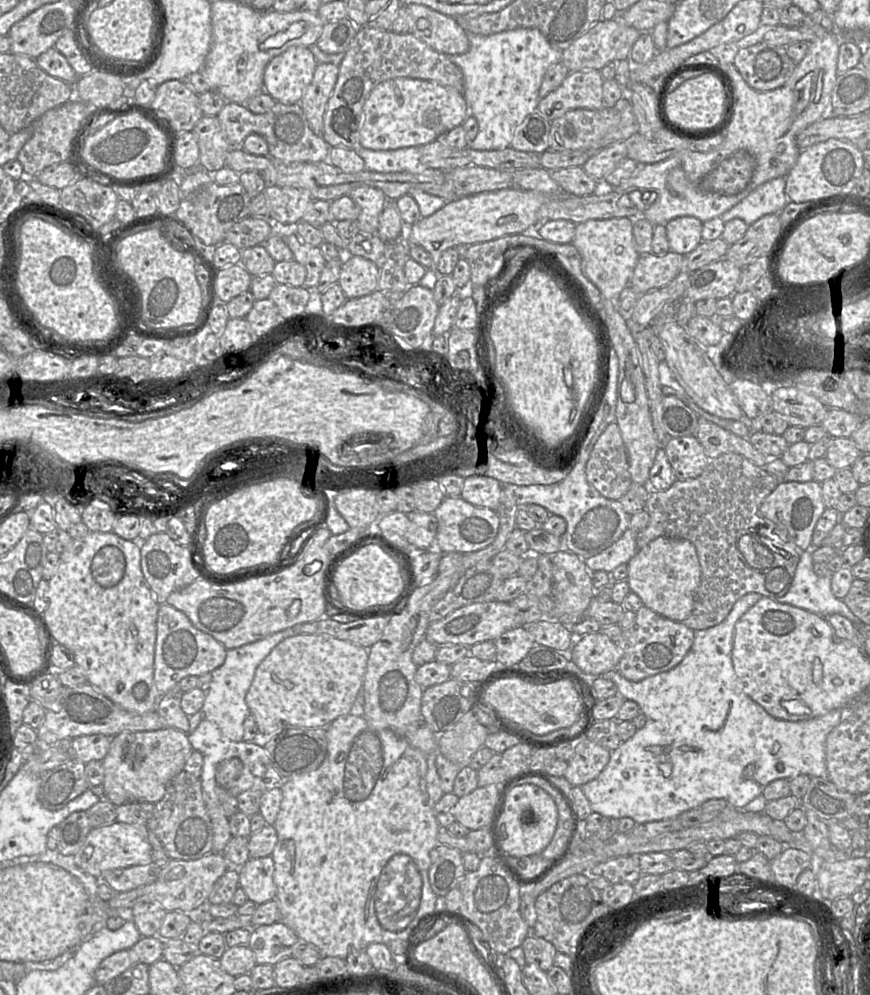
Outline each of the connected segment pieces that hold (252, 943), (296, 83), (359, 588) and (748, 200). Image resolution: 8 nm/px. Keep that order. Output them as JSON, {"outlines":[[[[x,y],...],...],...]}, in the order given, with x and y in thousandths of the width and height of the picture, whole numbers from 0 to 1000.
{"outlines":[[[[317,927],[290,932],[284,950],[292,958],[294,970],[315,971],[324,964],[334,962],[344,946],[337,935],[324,927]]],[[[336,46],[313,58],[302,74],[303,91],[318,104],[345,104],[364,66],[353,46]]],[[[425,547],[399,561],[387,572],[384,587],[392,604],[405,612],[416,612],[456,603],[467,589],[463,564],[440,549]]],[[[902,178],[884,181],[854,199],[828,219],[832,224],[841,220],[852,220],[860,227],[879,216],[895,215],[909,202],[902,195]]]]}

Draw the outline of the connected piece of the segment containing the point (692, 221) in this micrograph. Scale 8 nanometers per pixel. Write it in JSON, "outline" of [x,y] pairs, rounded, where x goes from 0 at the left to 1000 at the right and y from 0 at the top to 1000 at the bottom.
{"outline":[[[793,217],[778,218],[766,226],[767,241],[772,253],[789,257],[806,243],[808,224]]]}

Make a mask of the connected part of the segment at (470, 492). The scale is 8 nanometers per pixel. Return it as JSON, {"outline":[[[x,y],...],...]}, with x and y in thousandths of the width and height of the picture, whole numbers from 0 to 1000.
{"outline":[[[543,477],[533,481],[530,499],[538,506],[570,513],[578,487],[557,477]]]}

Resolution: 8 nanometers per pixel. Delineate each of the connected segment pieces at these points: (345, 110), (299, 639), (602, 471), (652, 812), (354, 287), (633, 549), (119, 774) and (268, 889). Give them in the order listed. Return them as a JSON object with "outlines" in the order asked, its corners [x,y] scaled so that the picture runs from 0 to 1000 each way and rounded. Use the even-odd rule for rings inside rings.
{"outlines":[[[[413,28],[390,65],[389,77],[372,114],[370,138],[377,146],[402,150],[415,147],[417,107],[423,95],[436,83],[457,77],[498,81],[532,93],[531,71],[515,55],[500,51],[474,33]]],[[[344,637],[323,644],[295,670],[282,701],[299,742],[326,732],[375,732],[387,721],[401,718],[416,691],[422,664],[423,651],[377,637]]],[[[708,423],[686,442],[674,466],[674,480],[693,499],[711,503],[723,492],[726,481],[720,450]]],[[[860,596],[855,598],[845,605],[837,619],[828,627],[799,634],[795,650],[786,662],[775,671],[736,684],[725,684],[714,678],[709,673],[700,678],[710,691],[710,697],[714,698],[717,704],[728,704],[734,709],[736,717],[743,720],[744,727],[739,732],[732,733],[731,737],[724,743],[715,746],[710,752],[702,755],[701,764],[691,777],[684,783],[668,790],[669,795],[677,804],[682,816],[686,816],[695,822],[711,823],[723,821],[726,822],[731,828],[739,828],[749,825],[775,823],[787,815],[805,811],[809,806],[816,803],[833,803],[838,807],[838,810],[843,812],[853,813],[862,817],[876,817],[883,806],[877,799],[877,793],[887,785],[893,783],[909,784],[921,778],[952,783],[949,743],[952,738],[966,727],[968,713],[959,713],[943,721],[923,725],[911,726],[893,723],[882,717],[876,710],[855,696],[844,674],[841,652],[845,628],[852,619],[876,600],[877,599],[871,596]],[[861,768],[869,769],[867,784],[855,783],[853,779],[855,772]]],[[[394,257],[389,285],[398,301],[424,296],[433,290],[437,269],[415,257]]],[[[722,531],[701,550],[672,563],[676,573],[679,576],[695,574],[701,577],[710,569],[721,567],[734,554],[732,537],[733,535]]],[[[197,731],[179,735],[141,735],[128,742],[125,754],[117,765],[120,801],[132,810],[147,806],[184,805],[221,755],[215,737]]],[[[311,860],[286,863],[275,872],[275,891],[287,906],[301,910],[317,903],[316,871]]]]}

